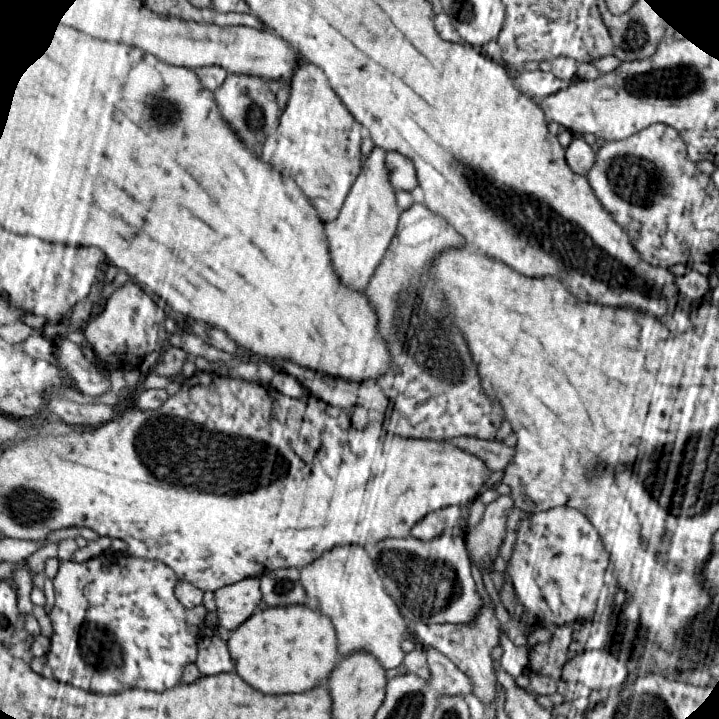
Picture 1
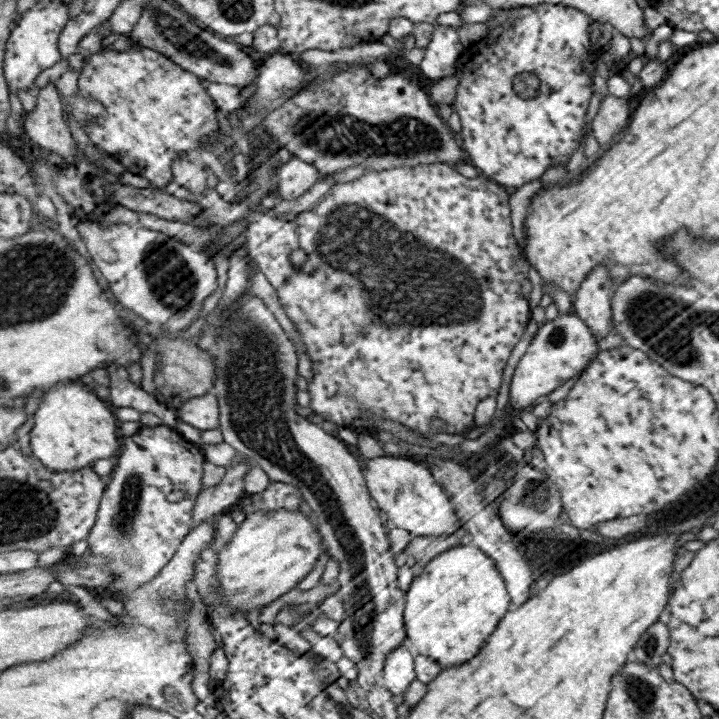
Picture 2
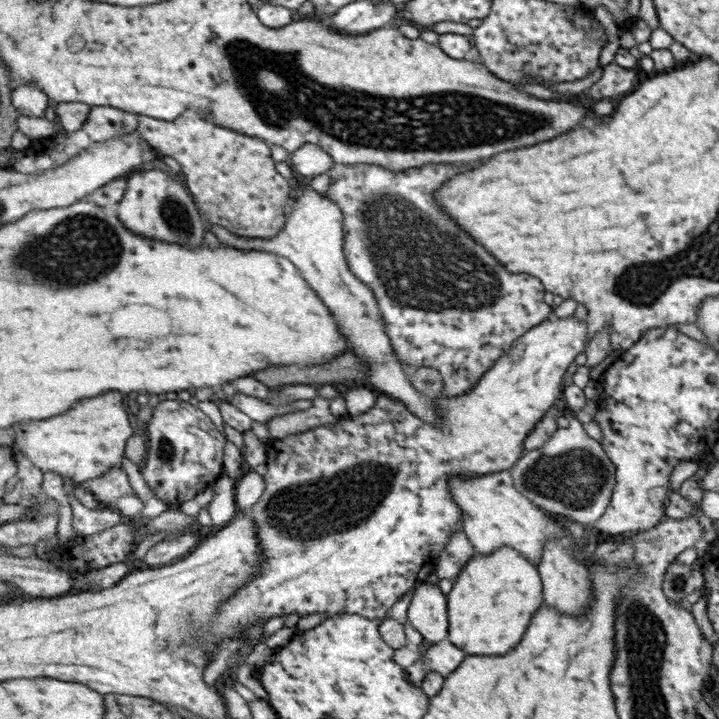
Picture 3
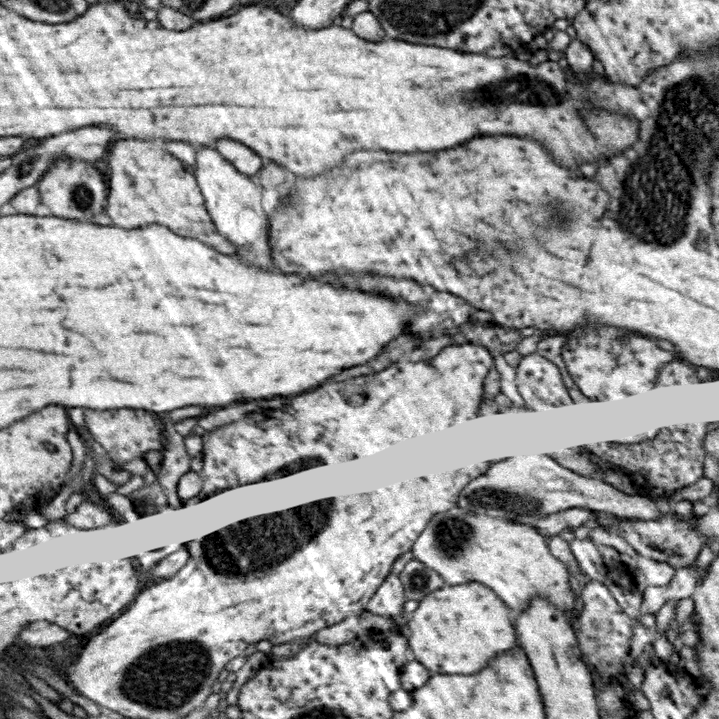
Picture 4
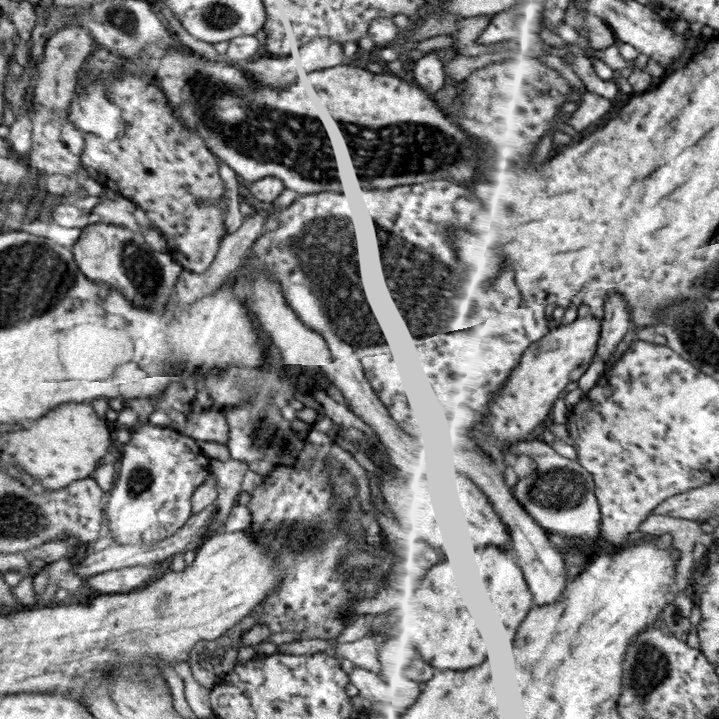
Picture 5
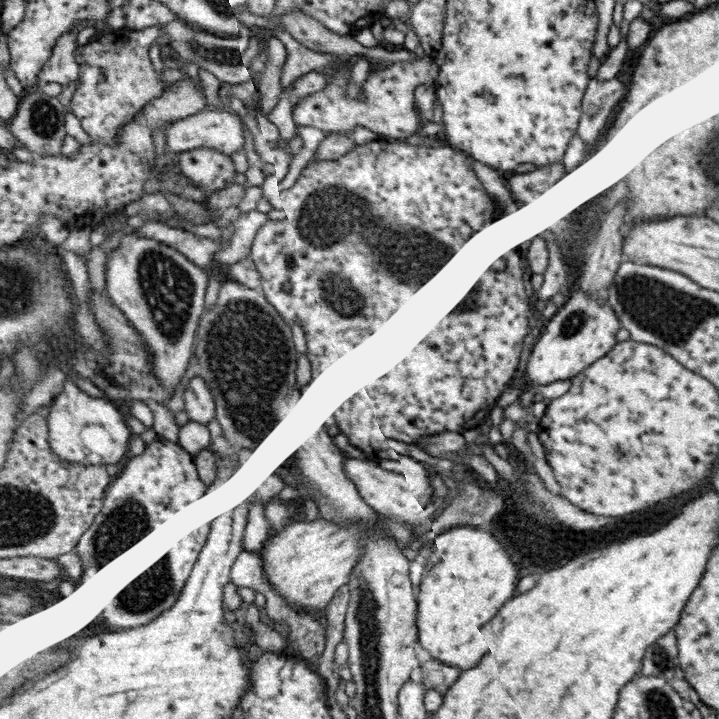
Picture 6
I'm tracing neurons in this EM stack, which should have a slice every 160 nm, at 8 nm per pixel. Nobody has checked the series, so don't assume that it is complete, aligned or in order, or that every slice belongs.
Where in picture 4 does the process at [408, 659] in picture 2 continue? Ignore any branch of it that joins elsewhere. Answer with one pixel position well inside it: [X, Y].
[390, 600]

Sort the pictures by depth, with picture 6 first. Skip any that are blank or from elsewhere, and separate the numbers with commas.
6, 2, 5, 3, 1, 4

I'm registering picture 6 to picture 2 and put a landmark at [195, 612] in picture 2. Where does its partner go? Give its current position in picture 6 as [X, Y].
[208, 635]

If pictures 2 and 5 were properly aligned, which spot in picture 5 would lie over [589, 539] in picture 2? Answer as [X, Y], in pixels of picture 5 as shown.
[615, 527]

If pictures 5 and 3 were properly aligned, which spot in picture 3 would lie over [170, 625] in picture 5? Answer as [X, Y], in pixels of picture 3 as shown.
[206, 599]

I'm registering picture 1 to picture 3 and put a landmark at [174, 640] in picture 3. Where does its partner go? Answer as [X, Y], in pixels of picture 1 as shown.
[8, 486]

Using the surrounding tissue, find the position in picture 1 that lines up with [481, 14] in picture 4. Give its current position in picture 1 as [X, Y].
[676, 219]

